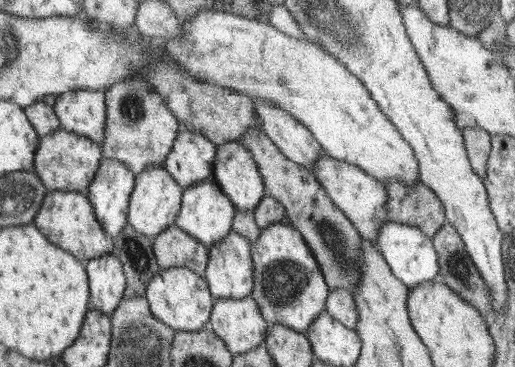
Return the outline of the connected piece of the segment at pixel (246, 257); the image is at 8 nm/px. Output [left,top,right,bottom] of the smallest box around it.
[204,230,256,299]

